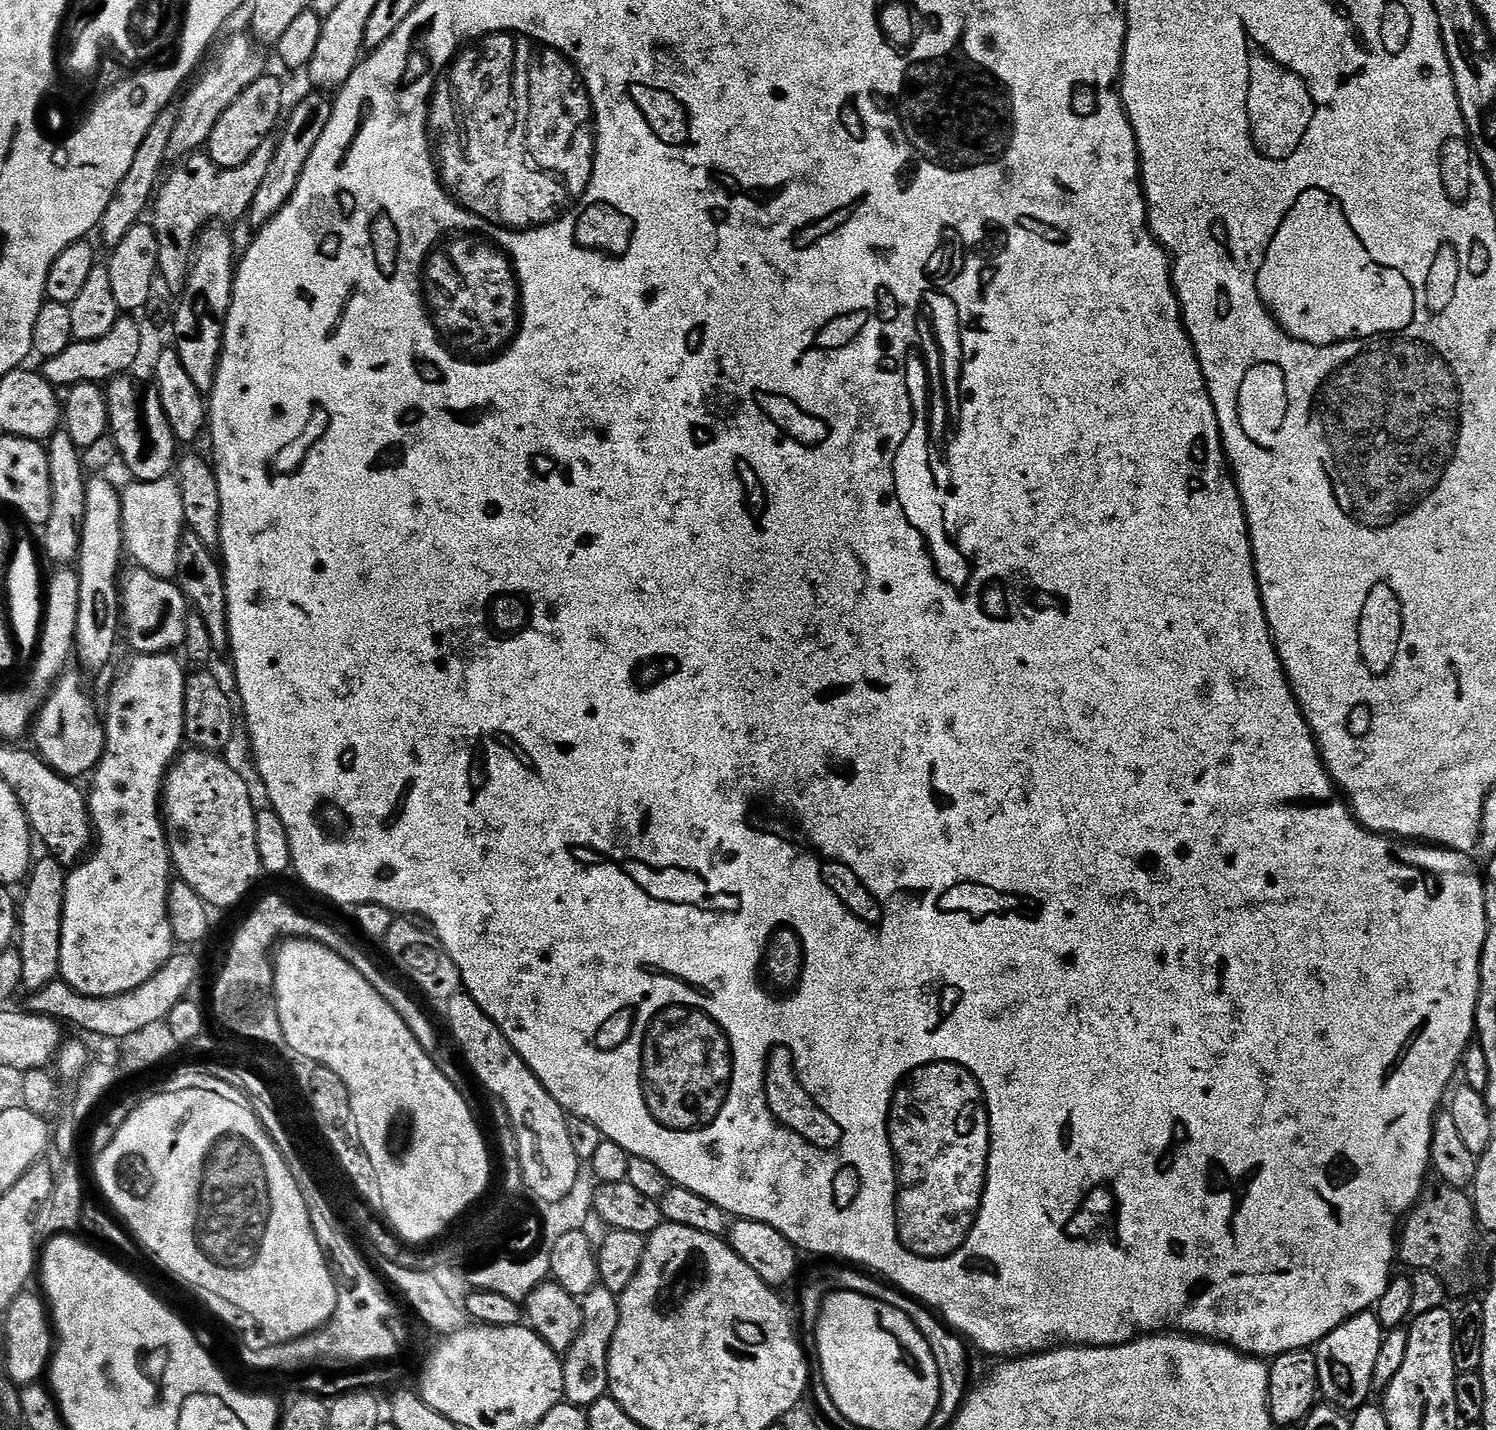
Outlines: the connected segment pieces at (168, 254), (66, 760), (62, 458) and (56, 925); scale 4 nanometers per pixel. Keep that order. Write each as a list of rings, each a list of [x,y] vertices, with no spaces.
[[[272,146],[262,147],[250,154],[250,158],[237,168],[223,168],[213,164],[207,154],[193,154],[185,156],[173,167],[176,169],[172,173],[169,171],[163,177],[150,208],[150,223],[158,238],[158,276],[173,294],[184,291],[196,238],[202,229],[213,222],[232,226],[235,220],[243,221],[273,159]]]
[[[65,671],[58,683],[47,693],[44,705],[39,705],[30,725],[31,747],[59,776],[69,778],[87,777],[95,772],[96,763],[104,753],[104,725],[96,717],[96,708],[84,689],[85,677],[79,671]]]
[[[58,430],[47,441],[48,465],[50,466],[50,486],[52,487],[52,505],[50,518],[42,525],[44,532],[44,552],[56,563],[56,566],[75,565],[80,554],[80,531],[86,518],[86,486],[84,464],[80,461],[81,449],[77,448],[74,438],[63,430]]]
[[[43,859],[33,863],[23,885],[24,897],[21,895],[18,900],[18,951],[22,960],[23,987],[28,988],[29,993],[42,990],[42,986],[60,976],[62,914],[68,872],[56,860]]]

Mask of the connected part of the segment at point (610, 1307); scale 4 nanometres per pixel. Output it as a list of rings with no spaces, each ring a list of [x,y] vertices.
[[[597,1286],[588,1291],[582,1298],[582,1328],[568,1352],[563,1353],[564,1362],[564,1400],[570,1404],[577,1404],[579,1408],[588,1409],[594,1402],[609,1395],[608,1391],[608,1351],[610,1342],[614,1338],[614,1330],[618,1330],[620,1321],[620,1301],[617,1293]]]

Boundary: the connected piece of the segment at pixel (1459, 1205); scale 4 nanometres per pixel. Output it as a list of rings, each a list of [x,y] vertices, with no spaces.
[[[1432,1178],[1425,1183],[1420,1197],[1402,1224],[1402,1235],[1398,1240],[1398,1256],[1412,1268],[1437,1276],[1456,1296],[1464,1296],[1472,1288],[1472,1255],[1476,1252],[1476,1240],[1472,1235],[1478,1232],[1476,1210],[1471,1195],[1463,1188],[1455,1188],[1446,1182]]]

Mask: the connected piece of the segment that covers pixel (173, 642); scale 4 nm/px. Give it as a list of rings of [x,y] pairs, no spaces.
[[[137,566],[121,573],[121,621],[124,638],[137,655],[171,653],[183,647],[186,601],[175,581],[164,580]]]

